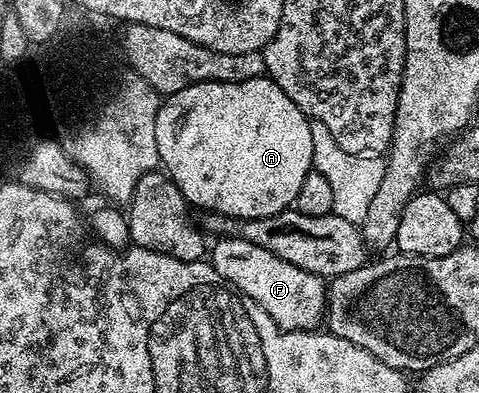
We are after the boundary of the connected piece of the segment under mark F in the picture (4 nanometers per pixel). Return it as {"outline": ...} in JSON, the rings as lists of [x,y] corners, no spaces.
{"outline":[[[219,238],[209,252],[209,263],[235,291],[248,296],[285,332],[313,332],[327,314],[327,284],[317,274],[293,266],[279,253],[271,253],[242,238]]]}

